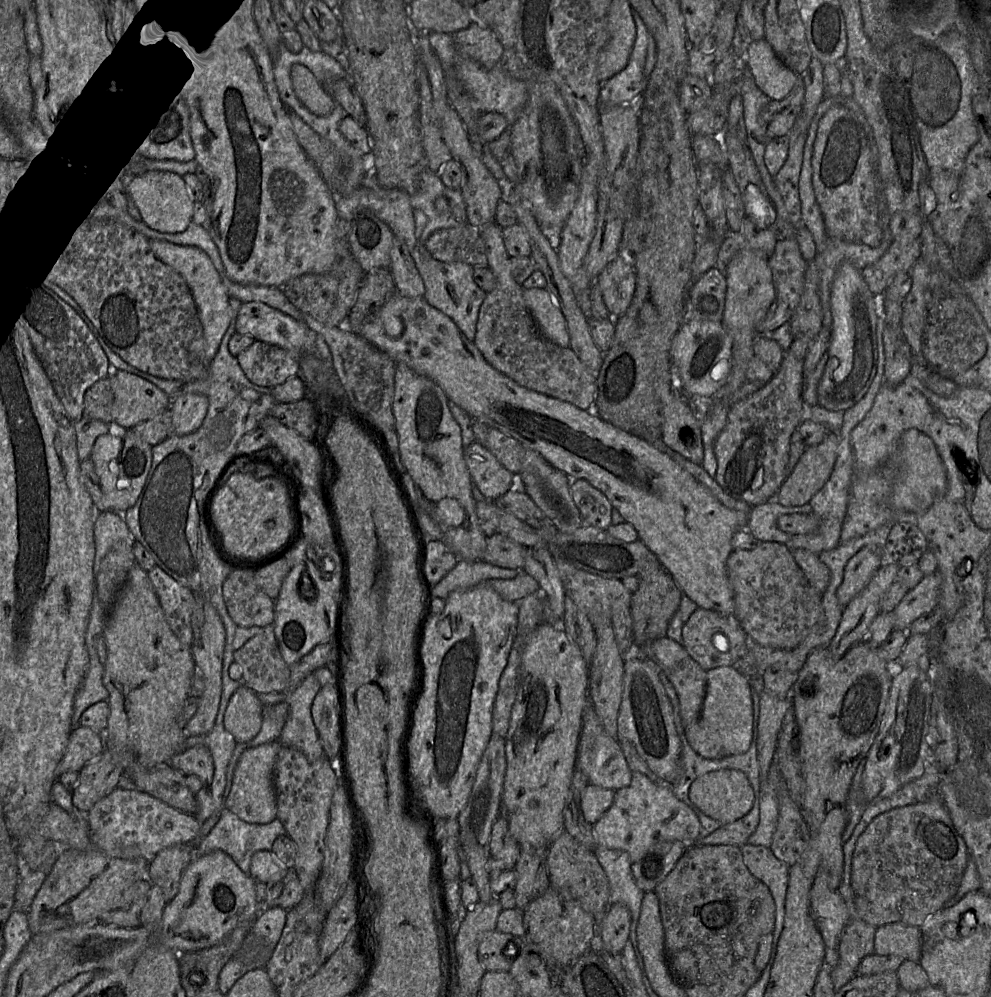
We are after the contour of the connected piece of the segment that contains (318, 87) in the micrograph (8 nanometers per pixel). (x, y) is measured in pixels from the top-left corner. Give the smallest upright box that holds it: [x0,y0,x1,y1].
[290,64,335,116]

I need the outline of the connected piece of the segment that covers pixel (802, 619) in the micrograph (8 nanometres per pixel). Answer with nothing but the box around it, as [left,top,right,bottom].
[726,541,823,650]

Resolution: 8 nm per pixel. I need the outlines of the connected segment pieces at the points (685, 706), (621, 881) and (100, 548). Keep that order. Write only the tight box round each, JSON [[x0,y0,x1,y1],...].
[[641,636,707,729],[594,846,645,969],[93,511,136,571]]

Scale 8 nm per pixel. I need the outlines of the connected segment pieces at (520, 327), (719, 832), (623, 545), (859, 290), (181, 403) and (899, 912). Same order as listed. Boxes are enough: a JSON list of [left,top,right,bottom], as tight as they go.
[[473,221,597,411],[697,799,759,848],[476,501,657,579],[817,262,881,411],[171,393,209,435],[851,795,970,928]]

